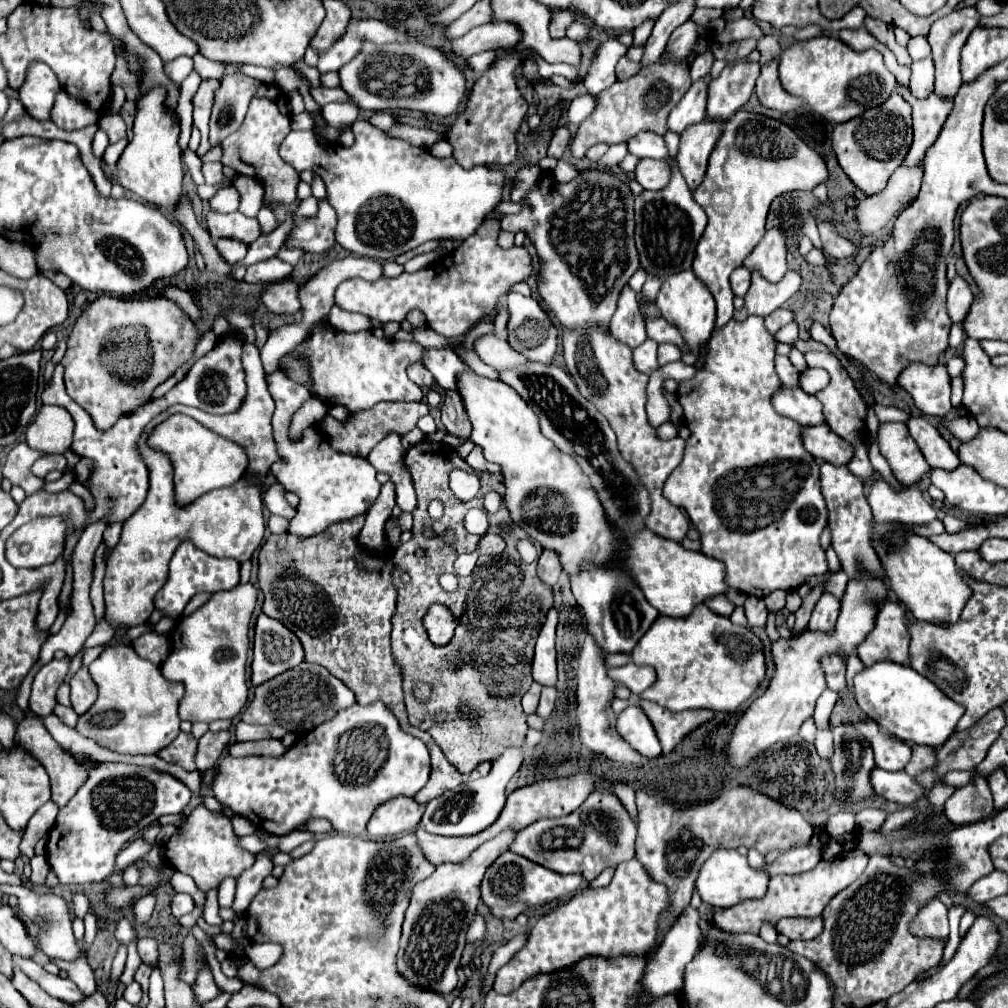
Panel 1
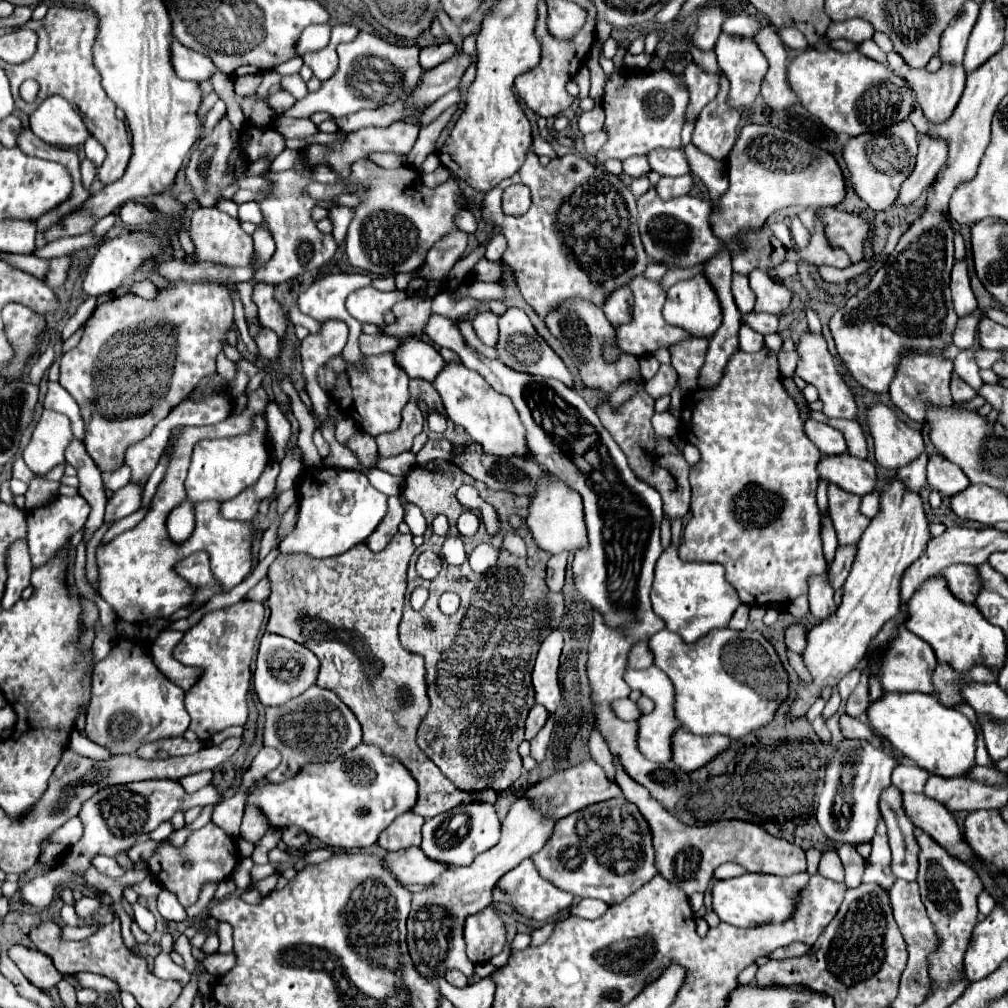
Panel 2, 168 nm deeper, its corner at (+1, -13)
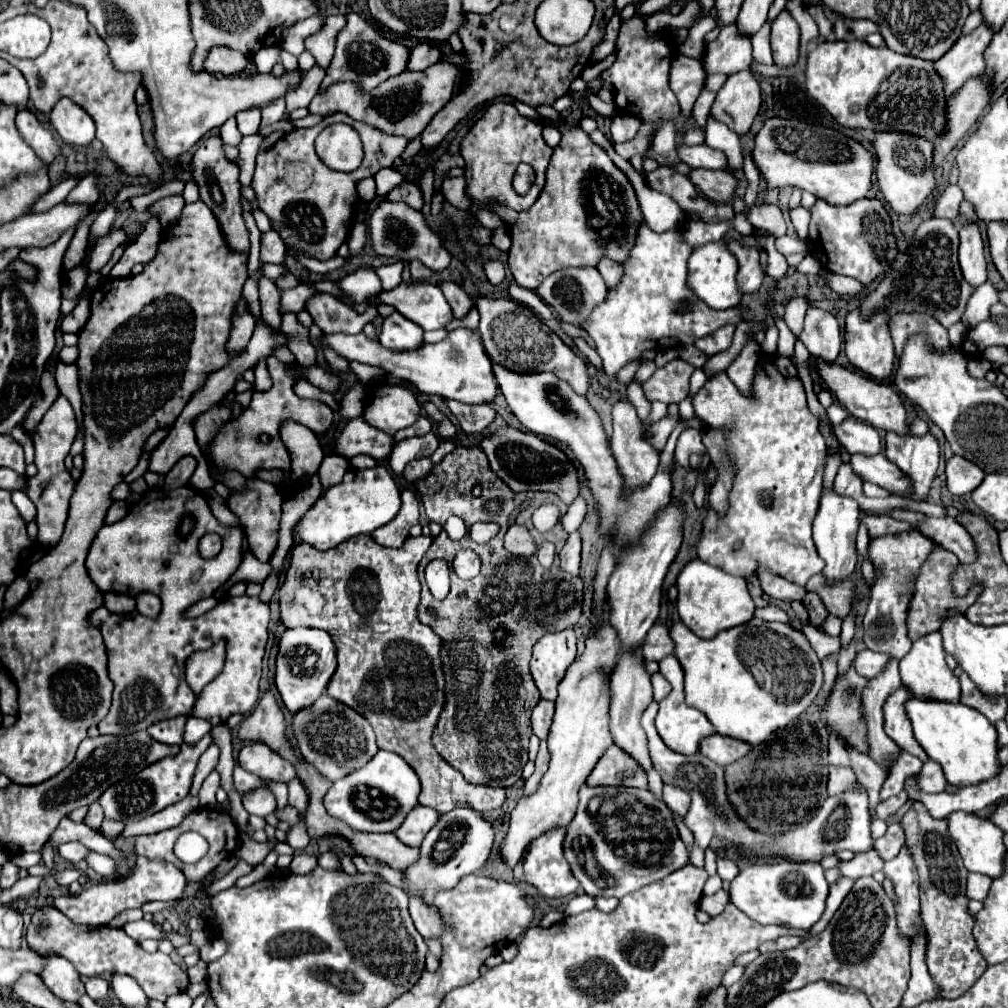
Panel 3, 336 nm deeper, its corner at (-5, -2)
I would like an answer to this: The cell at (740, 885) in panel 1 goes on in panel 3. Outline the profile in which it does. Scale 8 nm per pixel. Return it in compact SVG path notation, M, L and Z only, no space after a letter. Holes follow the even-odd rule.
M750 864L732 882L732 904L758 924L776 924L786 928L810 930L824 914L828 882L818 864Z

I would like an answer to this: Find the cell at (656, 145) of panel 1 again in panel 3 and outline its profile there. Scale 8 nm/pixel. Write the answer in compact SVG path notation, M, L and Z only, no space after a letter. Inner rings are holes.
M706 144L700 146L678 146L678 156L692 168L708 168L708 170L728 170L726 154L712 150Z

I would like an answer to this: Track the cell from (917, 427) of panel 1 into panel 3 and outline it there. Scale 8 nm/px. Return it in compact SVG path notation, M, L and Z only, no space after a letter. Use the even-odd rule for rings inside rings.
M952 456L946 464L946 486L956 496L972 494L974 486L980 486L984 476L986 474L976 464L962 456Z

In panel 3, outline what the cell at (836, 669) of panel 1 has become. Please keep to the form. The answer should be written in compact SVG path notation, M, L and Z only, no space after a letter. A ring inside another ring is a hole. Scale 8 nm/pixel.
M862 650L854 658L856 672L866 678L874 678L874 674L880 674L886 668L886 662L890 662L890 658L886 658L886 654L878 654L872 650Z

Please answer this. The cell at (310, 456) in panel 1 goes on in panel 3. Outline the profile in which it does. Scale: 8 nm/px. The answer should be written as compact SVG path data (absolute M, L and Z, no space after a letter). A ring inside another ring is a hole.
M378 464L370 470L350 468L344 480L332 486L318 502L294 524L292 534L316 550L330 550L358 534L372 534L376 528L388 524L400 510L400 488L386 466Z

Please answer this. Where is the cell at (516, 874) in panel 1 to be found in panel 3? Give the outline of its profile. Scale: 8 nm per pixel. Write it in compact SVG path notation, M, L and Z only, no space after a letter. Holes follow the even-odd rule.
M554 828L548 834L542 834L534 842L530 842L530 846L526 848L526 854L514 866L514 876L522 882L534 884L540 890L540 894L546 896L546 898L564 898L564 896L576 894L576 890L580 886L578 880L572 874L572 870L570 870L570 864L564 858L562 842L566 838L566 830L568 828Z

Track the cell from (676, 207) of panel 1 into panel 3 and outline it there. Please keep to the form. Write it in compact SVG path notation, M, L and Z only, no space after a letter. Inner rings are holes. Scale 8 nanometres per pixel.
M658 166L654 172L648 172L646 182L654 190L672 196L684 212L698 212L704 222L712 222L714 218L716 222L720 222L730 220L734 216L730 204L714 204L706 200L686 174L680 174L670 166Z

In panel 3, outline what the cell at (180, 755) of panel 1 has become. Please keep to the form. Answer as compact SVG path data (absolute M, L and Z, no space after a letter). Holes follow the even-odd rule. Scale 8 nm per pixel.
M178 716L178 718L162 720L162 722L156 722L154 726L150 726L148 734L150 734L156 742L162 742L162 744L176 744L176 746L180 746L180 744L184 742L184 740L182 740L184 724L186 724L186 716Z

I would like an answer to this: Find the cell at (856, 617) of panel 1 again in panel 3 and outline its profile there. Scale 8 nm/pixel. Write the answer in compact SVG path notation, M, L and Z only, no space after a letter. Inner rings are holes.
M888 432L884 456L912 478L912 498L926 500L940 460L938 440L930 432L924 436L914 436L912 432L898 436L894 432Z

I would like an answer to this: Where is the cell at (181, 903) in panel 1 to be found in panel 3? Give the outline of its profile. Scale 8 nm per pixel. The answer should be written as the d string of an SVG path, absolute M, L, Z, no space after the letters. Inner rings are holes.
M138 856L134 868L126 876L84 888L78 896L54 898L54 906L76 924L102 926L128 908L140 908L142 904L154 902L154 900L178 900L178 898L182 898L184 888L186 888L186 876L174 864L162 862L160 858L150 860L150 858Z

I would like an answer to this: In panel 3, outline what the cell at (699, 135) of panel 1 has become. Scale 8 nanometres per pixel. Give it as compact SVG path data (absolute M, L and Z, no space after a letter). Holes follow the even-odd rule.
M750 70L728 76L726 84L718 90L710 114L724 122L738 136L746 134L760 110L762 94L760 84Z

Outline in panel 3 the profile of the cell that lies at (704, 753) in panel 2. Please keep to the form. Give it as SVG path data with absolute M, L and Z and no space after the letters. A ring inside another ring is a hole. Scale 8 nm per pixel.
M714 734L702 740L702 746L700 746L700 754L704 754L706 758L714 760L720 766L728 766L730 762L744 758L748 752L750 752L750 744L722 736L722 734Z

